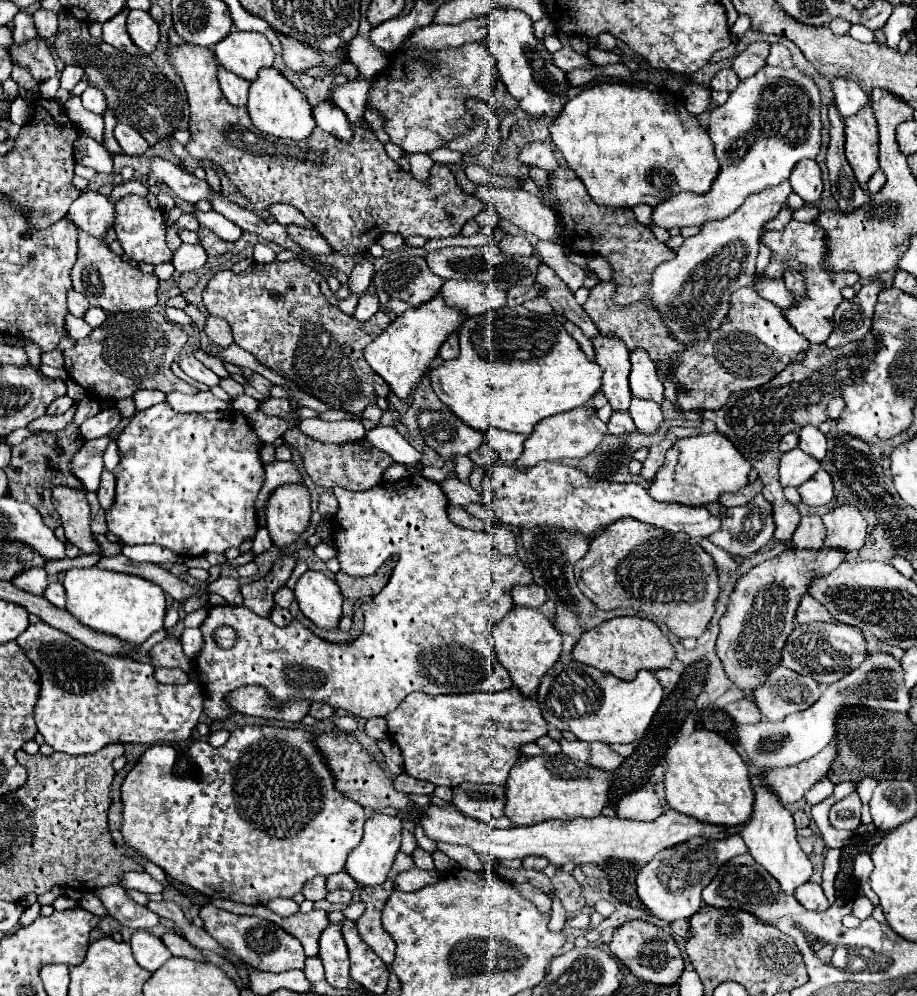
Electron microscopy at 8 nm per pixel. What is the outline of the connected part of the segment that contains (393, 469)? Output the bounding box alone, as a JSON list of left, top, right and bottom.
[383,464,409,482]

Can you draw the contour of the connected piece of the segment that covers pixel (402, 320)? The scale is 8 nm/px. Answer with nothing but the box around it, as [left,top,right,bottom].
[365,296,465,400]

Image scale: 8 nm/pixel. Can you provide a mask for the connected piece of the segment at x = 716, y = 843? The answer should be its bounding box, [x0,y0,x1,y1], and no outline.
[637,834,747,922]

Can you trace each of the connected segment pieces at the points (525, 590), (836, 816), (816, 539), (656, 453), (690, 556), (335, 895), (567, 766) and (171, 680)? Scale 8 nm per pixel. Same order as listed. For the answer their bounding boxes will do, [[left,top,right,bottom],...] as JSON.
[[511,584,547,608],[829,792,861,830],[793,516,825,550],[641,438,673,482],[575,520,719,638],[327,890,353,904],[505,754,609,826],[155,668,189,684]]

